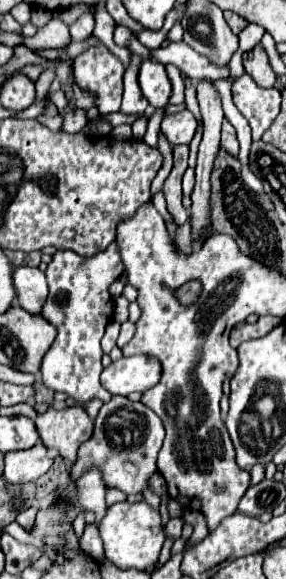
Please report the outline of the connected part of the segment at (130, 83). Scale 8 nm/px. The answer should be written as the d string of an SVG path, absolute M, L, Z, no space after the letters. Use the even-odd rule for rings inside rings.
M130 53L130 65L124 73L124 101L122 101L122 109L120 109L122 113L142 113L148 107L148 101L140 93L140 87L136 81L140 63L142 63L142 57L138 57L136 53Z

